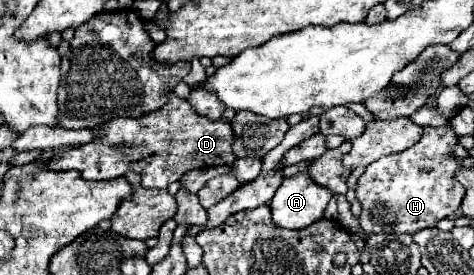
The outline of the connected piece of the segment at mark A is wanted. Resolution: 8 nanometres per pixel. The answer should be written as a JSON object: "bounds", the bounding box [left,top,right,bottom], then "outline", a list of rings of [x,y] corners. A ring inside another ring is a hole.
{"bounds":[270,172,334,228],"outline":[[[306,172],[284,178],[270,202],[274,224],[280,228],[306,228],[320,218],[334,194],[318,184]]]}

